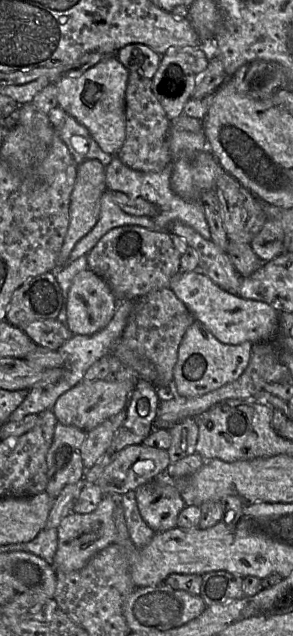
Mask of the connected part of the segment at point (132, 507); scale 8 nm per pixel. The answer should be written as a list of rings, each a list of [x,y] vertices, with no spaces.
[[[135,490],[128,491],[116,498],[119,498],[122,505],[131,541],[137,548],[143,548],[151,541],[155,531],[141,517]]]

